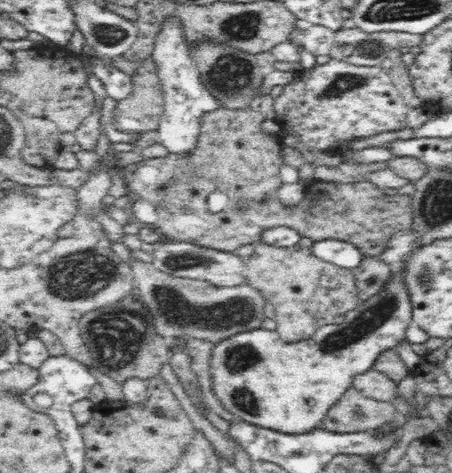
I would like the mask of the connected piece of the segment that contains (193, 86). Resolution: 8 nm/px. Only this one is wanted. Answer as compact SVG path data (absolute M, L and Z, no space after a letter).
M165 18L157 34L152 58L164 92L164 112L155 134L157 142L170 154L189 155L198 144L201 118L206 113L223 108L203 84L199 69L190 56L191 49L186 41L180 18Z

